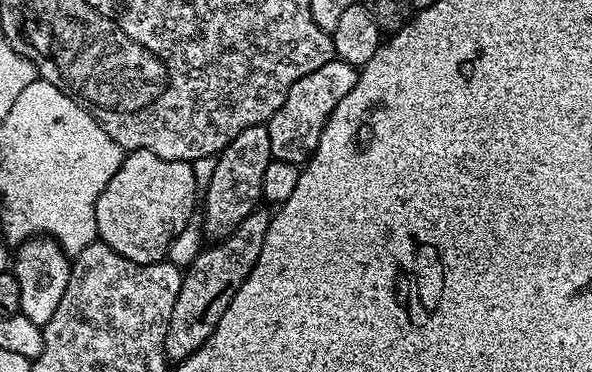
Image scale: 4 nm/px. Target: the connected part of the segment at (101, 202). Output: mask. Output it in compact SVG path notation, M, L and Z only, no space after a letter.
M131 150L122 157L119 172L115 172L115 176L111 176L111 180L107 180L107 188L103 188L103 192L99 192L99 200L95 204L95 224L97 225L97 236L100 241L107 243L112 250L119 252L119 256L123 256L127 260L131 260L135 264L155 264L156 262L166 261L169 253L169 245L175 240L175 236L179 236L179 232L183 232L183 228L187 228L187 224L194 221L193 209L199 206L199 187L195 180L195 172L192 165L188 162L180 162L179 160L163 160L159 156L155 156L155 152L147 152L146 150Z

